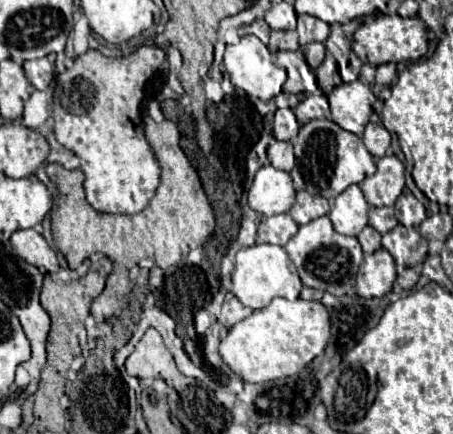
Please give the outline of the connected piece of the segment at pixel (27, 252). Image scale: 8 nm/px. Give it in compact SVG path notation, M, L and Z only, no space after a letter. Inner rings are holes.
M35 229L15 231L11 235L11 245L23 261L39 267L43 273L49 273L49 275L57 273L59 269L57 255L49 247L49 243L43 239L43 235L39 235Z

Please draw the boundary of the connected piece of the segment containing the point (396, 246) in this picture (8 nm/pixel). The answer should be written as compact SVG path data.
M395 227L383 235L383 247L401 267L415 267L427 257L427 241L411 227Z

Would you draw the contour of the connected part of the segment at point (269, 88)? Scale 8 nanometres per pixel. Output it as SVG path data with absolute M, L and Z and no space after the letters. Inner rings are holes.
M271 30L268 49L255 37L255 35L245 35L237 45L227 45L225 49L225 57L223 57L223 63L225 63L225 69L227 73L231 75L231 83L239 89L243 89L249 97L257 97L261 101L269 101L273 97L277 97L281 93L281 87L287 79L287 73L285 68L276 65L277 53L281 49L277 49L277 41L279 37L275 35L277 31L296 31L296 30ZM273 52L273 59L271 59L271 53Z

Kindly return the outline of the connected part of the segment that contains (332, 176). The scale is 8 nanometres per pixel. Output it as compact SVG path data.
M313 119L299 129L295 141L297 167L291 171L295 189L305 189L305 183L313 189L311 195L321 195L325 199L337 197L353 183L361 183L365 177L376 171L375 159L363 145L361 137L341 129L329 119Z

